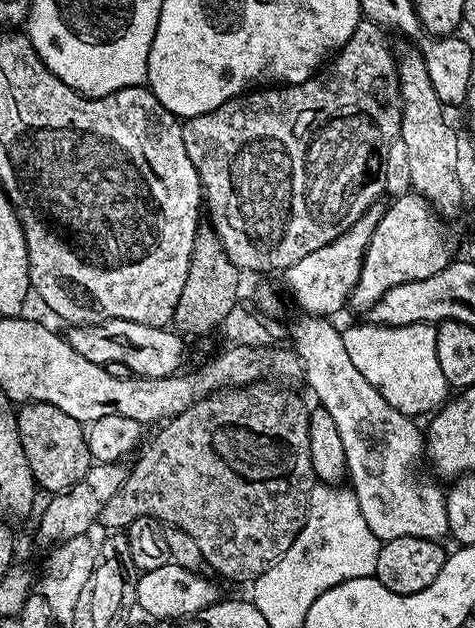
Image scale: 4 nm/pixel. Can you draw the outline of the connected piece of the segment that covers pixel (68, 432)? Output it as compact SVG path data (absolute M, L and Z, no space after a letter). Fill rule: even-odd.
M42 401L21 404L16 414L16 426L32 478L39 488L53 495L63 493L78 483L94 463L83 424L53 404Z

